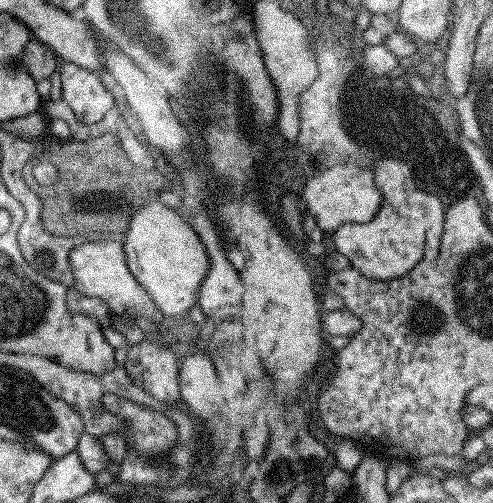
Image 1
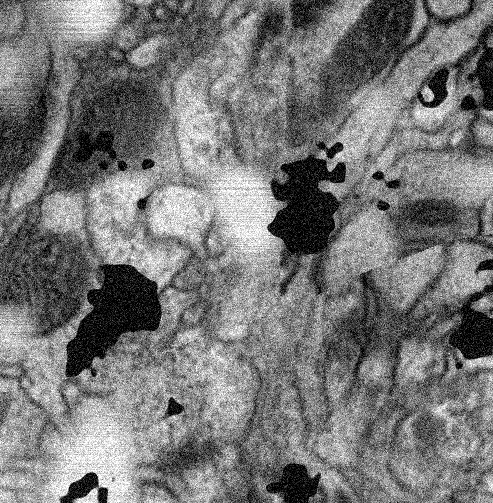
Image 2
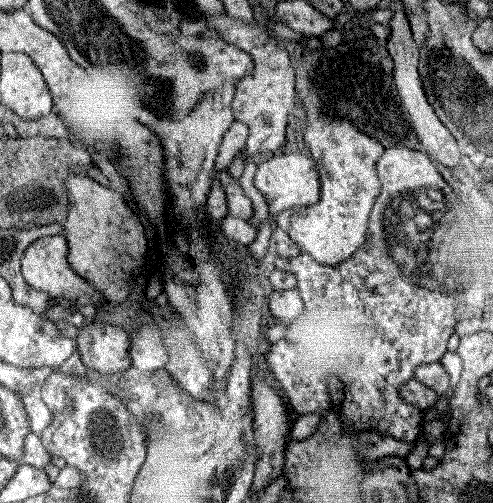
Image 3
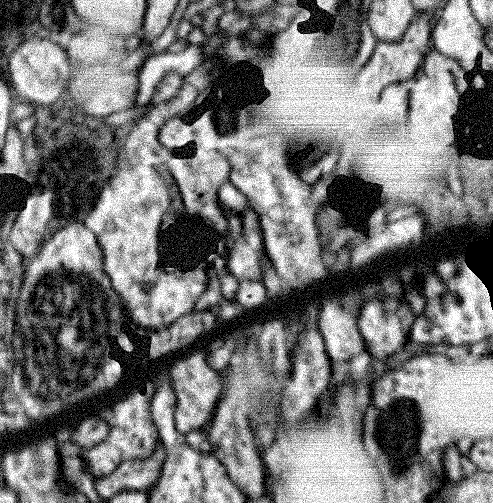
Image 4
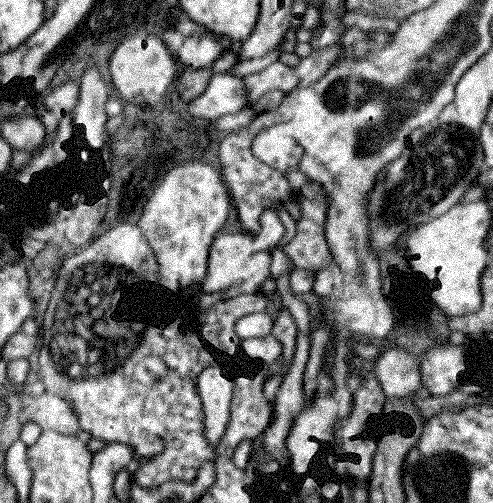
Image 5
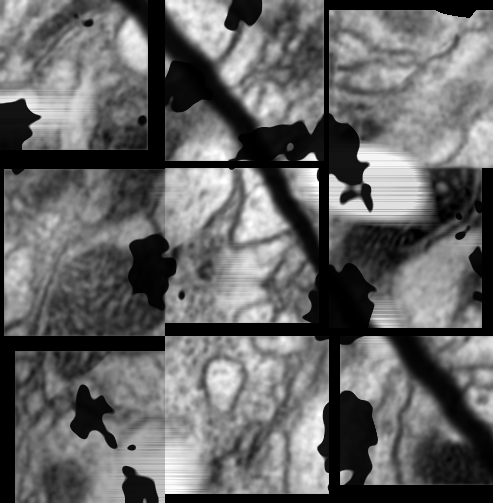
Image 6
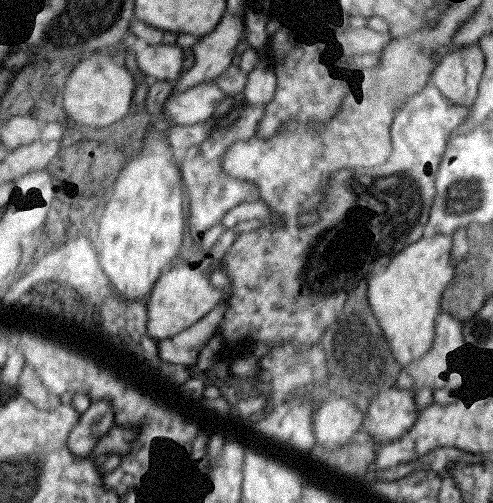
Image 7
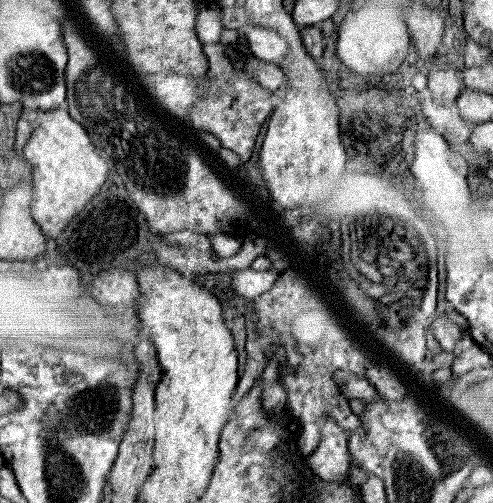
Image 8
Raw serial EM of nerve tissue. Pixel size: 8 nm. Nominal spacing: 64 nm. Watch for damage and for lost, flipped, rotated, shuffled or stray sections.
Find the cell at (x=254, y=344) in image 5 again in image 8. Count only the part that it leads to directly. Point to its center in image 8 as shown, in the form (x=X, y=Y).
(x=249, y=284)

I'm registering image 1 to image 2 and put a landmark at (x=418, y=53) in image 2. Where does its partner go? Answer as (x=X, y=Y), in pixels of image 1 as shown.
(x=96, y=43)

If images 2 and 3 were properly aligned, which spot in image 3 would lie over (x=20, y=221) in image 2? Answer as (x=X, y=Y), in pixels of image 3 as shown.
(x=449, y=179)

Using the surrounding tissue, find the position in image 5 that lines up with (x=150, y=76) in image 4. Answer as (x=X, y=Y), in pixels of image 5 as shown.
(x=253, y=86)

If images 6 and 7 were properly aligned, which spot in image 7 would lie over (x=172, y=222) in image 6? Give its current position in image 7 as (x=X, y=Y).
(x=123, y=278)

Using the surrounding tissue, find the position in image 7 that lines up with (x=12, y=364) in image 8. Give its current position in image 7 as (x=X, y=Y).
(x=427, y=501)

